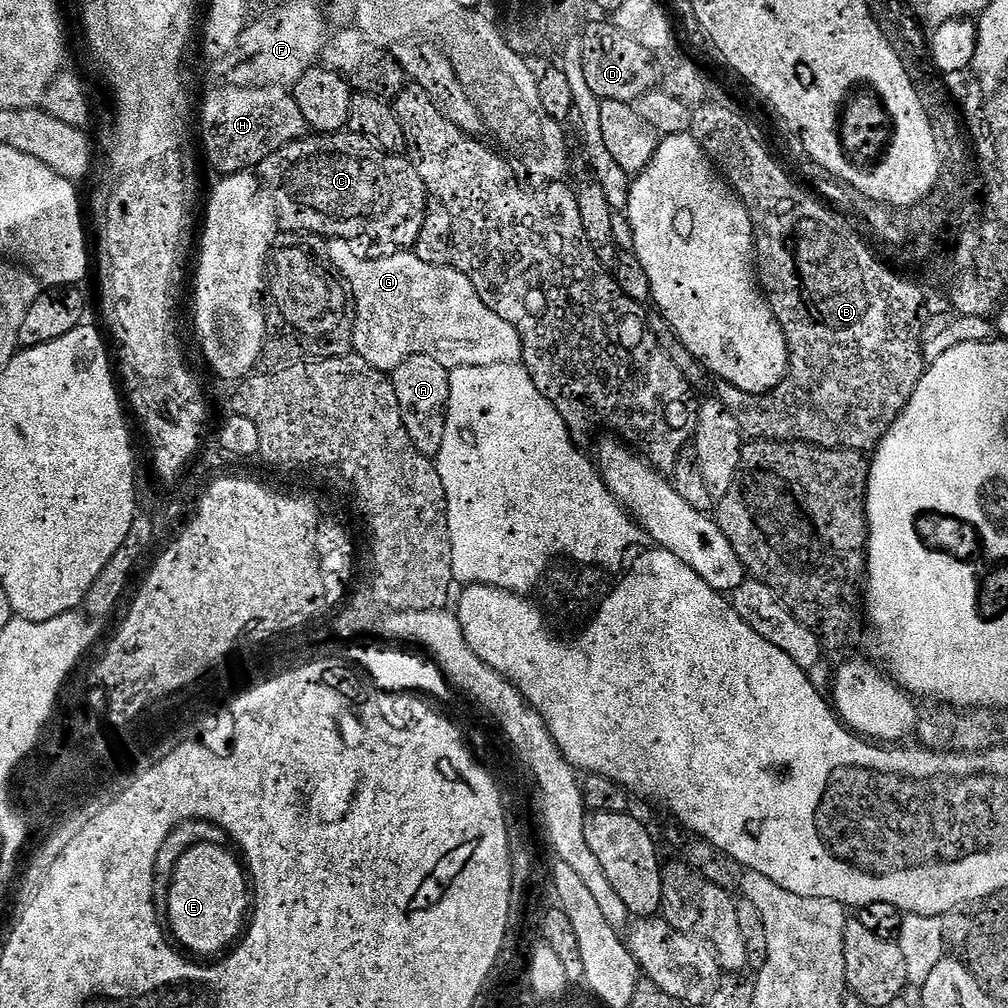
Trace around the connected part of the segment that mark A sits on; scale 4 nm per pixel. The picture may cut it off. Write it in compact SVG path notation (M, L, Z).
M408 356L390 373L394 394L398 398L400 417L410 442L422 455L432 458L440 449L444 433L444 413L448 407L449 369L429 356Z

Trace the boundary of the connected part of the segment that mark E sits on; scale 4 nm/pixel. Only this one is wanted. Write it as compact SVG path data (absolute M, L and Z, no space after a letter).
M200 843L191 846L175 866L169 888L169 918L166 921L171 935L186 948L189 953L202 958L210 958L227 951L240 937L246 926L250 910L250 884L241 864L223 845Z

